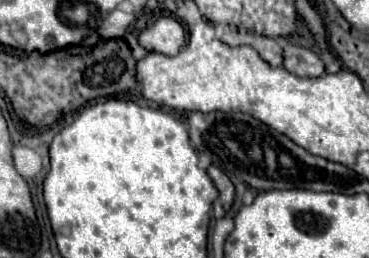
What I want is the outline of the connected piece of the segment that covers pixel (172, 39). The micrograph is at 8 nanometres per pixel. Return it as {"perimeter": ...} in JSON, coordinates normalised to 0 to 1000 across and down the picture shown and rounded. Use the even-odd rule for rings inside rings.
{"perimeter":[[[442,62],[415,101],[382,116],[371,155],[398,202],[431,202],[431,209],[469,217],[501,171],[501,116],[474,70]]]}

